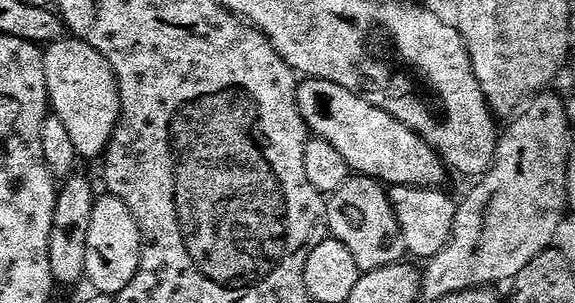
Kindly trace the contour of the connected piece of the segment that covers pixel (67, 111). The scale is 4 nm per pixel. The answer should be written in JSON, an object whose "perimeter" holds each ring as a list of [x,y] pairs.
{"perimeter":[[[65,35],[43,46],[44,78],[51,112],[62,119],[74,151],[81,158],[99,158],[108,145],[120,114],[120,96],[110,63],[90,43]]]}

